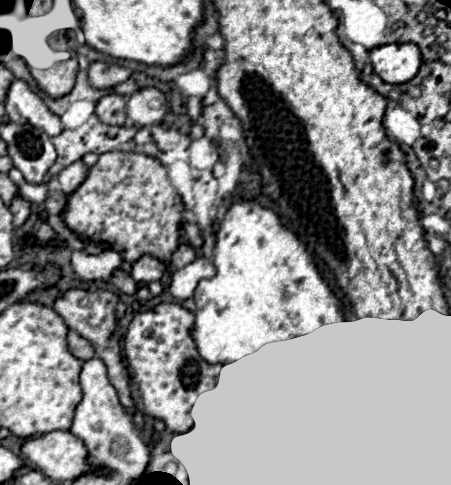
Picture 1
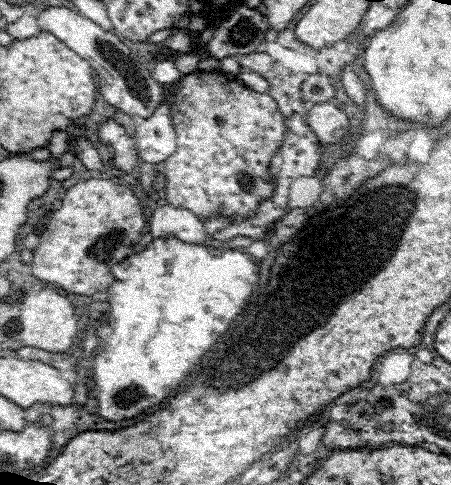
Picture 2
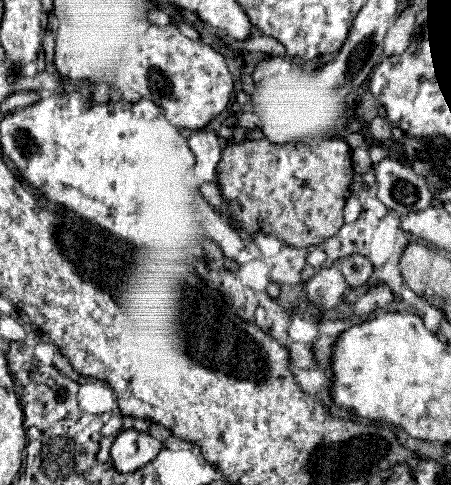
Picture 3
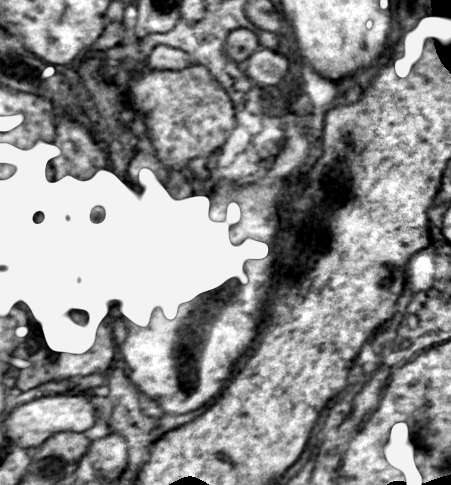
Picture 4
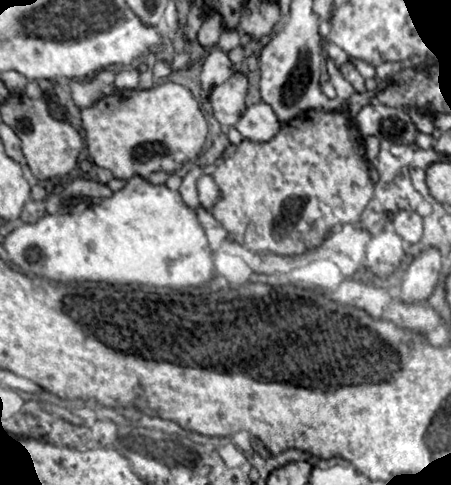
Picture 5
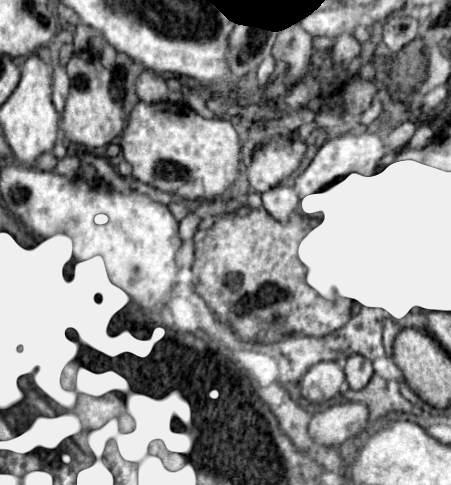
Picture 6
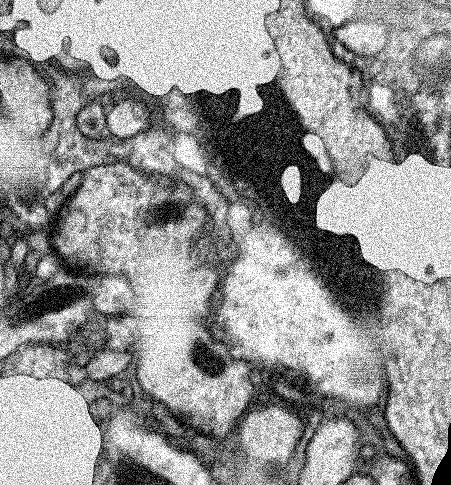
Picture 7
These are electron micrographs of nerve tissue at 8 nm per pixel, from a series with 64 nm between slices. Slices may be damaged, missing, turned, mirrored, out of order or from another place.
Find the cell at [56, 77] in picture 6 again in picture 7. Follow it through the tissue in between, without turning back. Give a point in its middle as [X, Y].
[294, 464]

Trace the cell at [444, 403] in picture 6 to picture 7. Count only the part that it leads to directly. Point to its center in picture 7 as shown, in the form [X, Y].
[25, 94]

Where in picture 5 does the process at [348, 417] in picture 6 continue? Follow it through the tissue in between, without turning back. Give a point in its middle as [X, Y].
[419, 282]

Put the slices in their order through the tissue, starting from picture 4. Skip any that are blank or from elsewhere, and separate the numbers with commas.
4, 1, 3, 2, 7, 5, 6

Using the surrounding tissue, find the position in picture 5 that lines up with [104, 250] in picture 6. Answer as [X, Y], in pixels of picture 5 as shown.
[130, 256]

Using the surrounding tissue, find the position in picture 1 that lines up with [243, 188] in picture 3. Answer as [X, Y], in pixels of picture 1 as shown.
[169, 234]

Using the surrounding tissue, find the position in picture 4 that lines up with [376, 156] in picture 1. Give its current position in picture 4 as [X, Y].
[380, 272]

